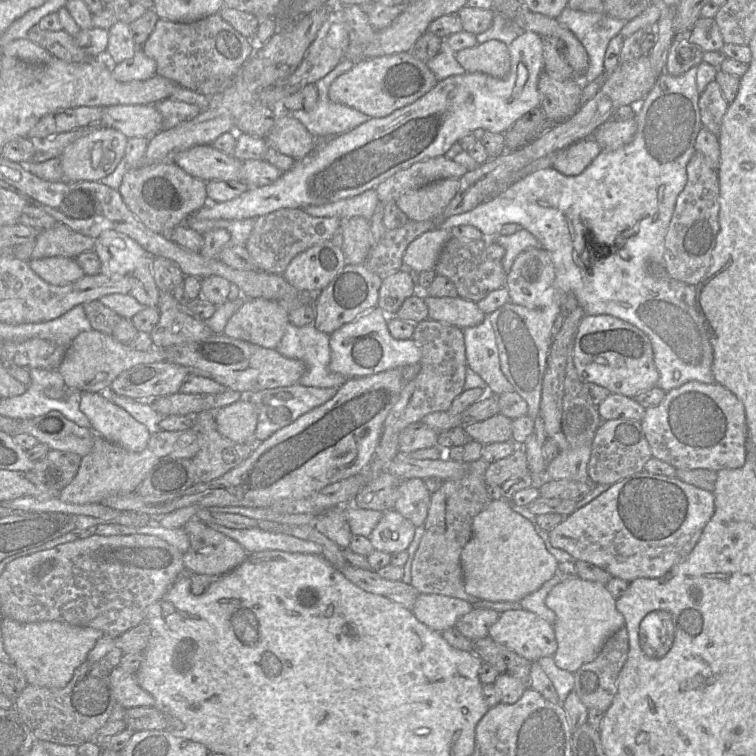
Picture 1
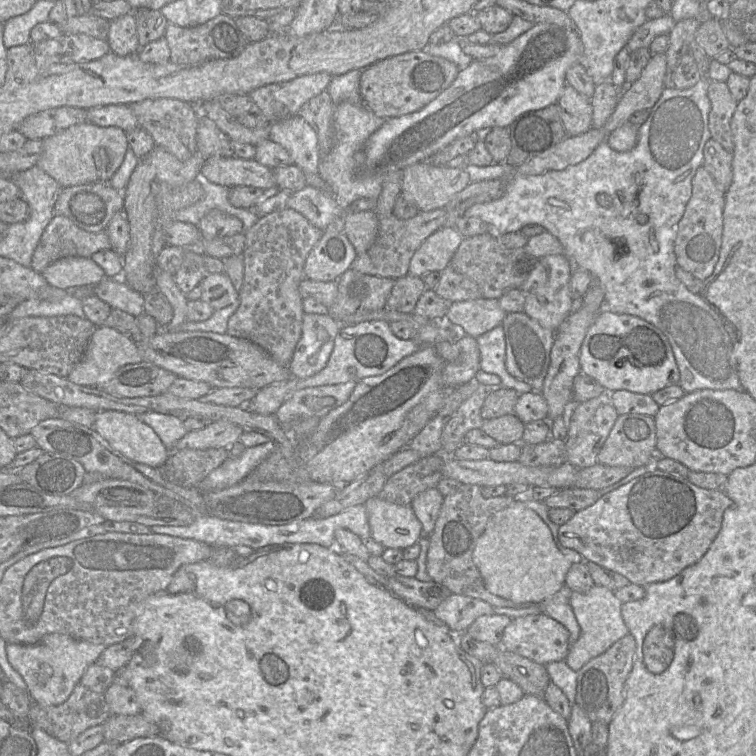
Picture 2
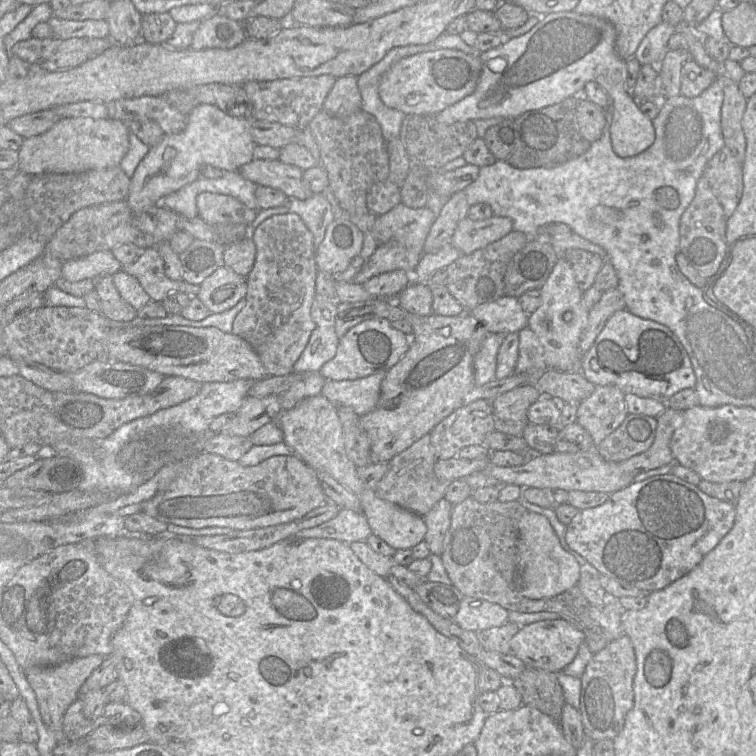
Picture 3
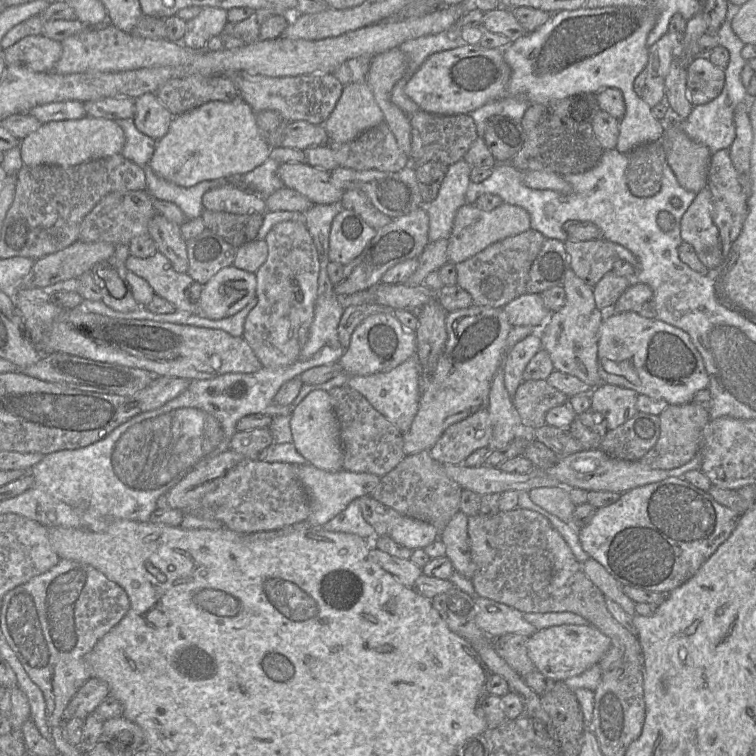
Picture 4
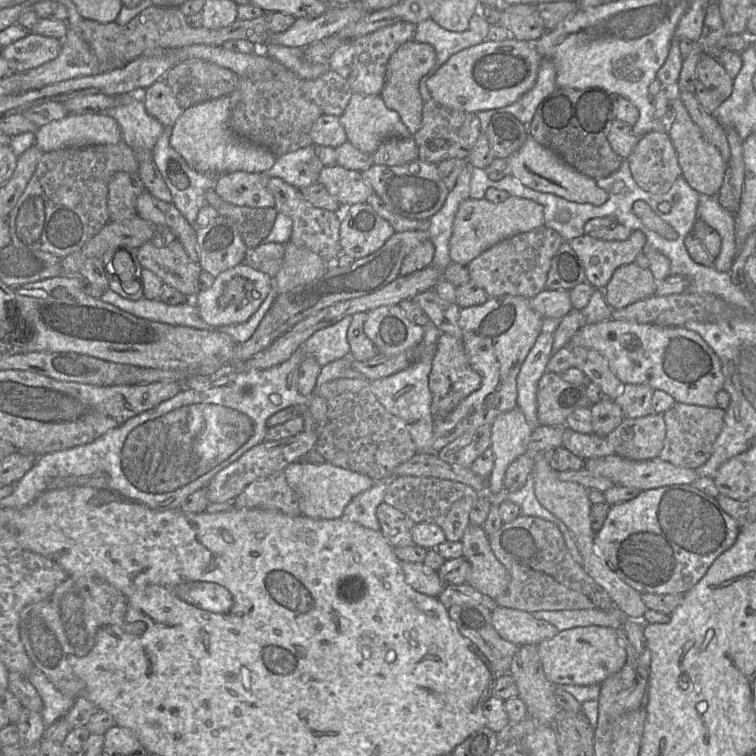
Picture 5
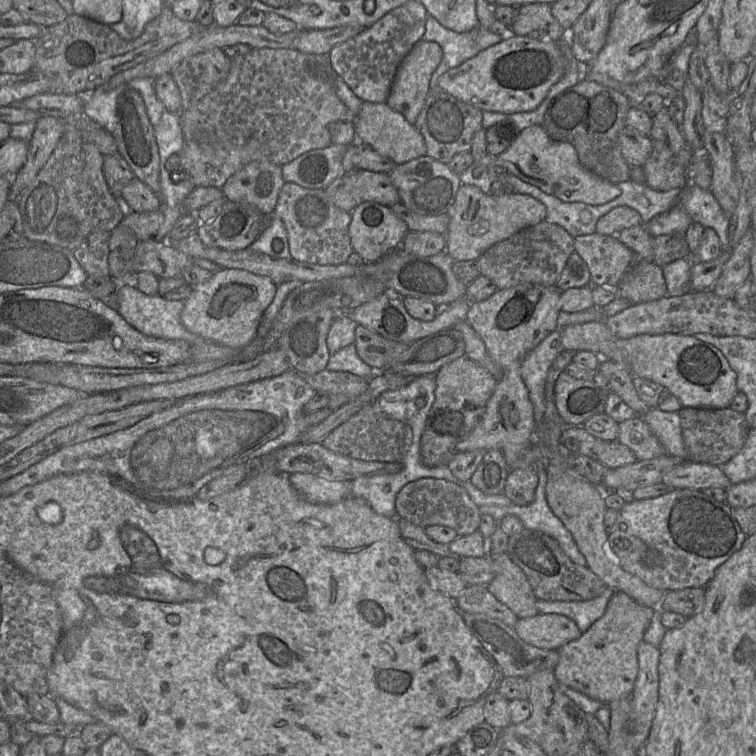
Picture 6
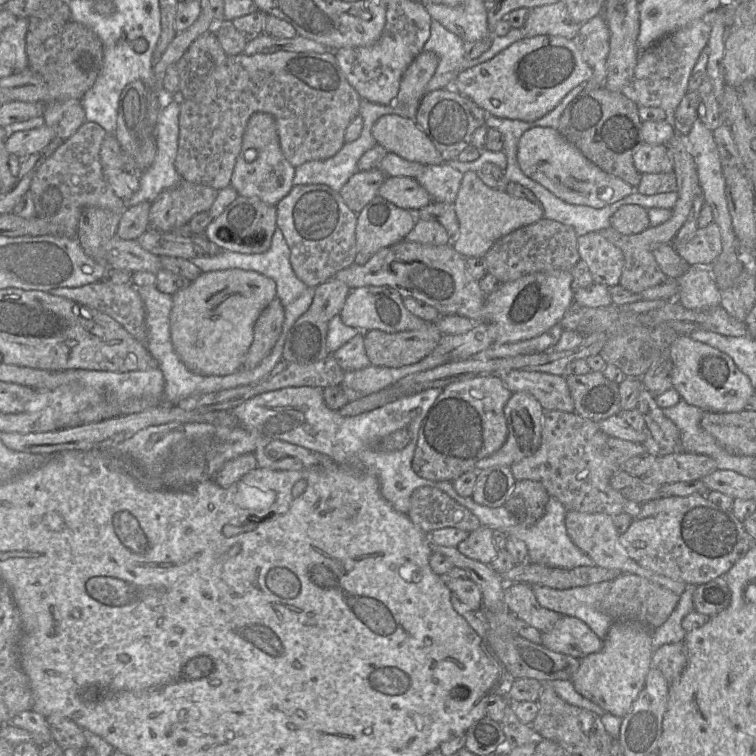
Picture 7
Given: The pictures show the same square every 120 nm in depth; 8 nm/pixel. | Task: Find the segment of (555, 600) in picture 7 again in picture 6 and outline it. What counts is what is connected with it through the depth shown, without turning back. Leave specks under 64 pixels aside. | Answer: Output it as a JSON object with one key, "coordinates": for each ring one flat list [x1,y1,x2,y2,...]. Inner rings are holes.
{"coordinates":[[611,587,597,597,586,601,537,600,536,606,542,614,562,614,572,619,582,632,603,616,610,599,616,591]]}

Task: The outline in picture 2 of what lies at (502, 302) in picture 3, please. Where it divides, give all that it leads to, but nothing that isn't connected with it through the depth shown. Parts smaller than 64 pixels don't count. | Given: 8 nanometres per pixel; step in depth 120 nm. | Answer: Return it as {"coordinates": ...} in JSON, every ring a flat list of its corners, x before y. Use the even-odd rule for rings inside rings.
{"coordinates":[[479,298,452,302,444,320,459,328,462,335,477,338,501,325,506,314,498,299]]}

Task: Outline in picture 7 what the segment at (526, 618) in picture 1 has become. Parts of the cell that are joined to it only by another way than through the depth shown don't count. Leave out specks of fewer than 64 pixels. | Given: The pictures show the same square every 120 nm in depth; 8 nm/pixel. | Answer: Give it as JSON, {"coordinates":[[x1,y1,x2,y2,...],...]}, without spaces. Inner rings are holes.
{"coordinates":[[613,621,603,640,602,649,580,659,580,666,571,677,576,691,606,712,623,718,643,689,651,668,652,634,653,629,640,622]]}

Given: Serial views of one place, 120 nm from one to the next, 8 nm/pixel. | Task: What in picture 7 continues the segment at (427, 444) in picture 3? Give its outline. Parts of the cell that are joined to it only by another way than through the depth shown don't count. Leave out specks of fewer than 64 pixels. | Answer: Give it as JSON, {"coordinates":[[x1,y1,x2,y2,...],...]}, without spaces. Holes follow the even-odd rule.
{"coordinates":[[422,486,413,492,406,514,427,534,444,527,472,532,481,525,478,517,468,508,431,486]]}

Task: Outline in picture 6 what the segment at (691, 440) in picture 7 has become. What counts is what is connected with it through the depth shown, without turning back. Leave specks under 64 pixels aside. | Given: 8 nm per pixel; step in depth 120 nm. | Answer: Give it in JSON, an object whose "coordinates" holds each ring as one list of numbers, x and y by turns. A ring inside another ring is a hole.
{"coordinates":[[656,407,650,409,642,419,663,445,667,455,679,459,688,458,678,412,666,412]]}

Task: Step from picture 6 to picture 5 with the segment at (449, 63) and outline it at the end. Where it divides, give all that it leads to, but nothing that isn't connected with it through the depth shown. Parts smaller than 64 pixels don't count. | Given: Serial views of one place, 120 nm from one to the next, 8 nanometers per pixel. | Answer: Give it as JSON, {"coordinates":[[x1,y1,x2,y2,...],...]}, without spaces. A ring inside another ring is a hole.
{"coordinates":[[431,18,416,25,412,40,427,43,434,47,436,60,427,76,432,76,452,55,485,41,480,35,469,30,462,32,449,31]]}

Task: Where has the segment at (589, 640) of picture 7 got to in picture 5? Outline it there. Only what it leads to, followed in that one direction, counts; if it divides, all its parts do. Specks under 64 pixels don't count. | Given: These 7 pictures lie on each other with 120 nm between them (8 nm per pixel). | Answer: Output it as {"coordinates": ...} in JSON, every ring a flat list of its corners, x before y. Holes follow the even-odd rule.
{"coordinates":[[498,606,491,611,492,623,502,638,518,646,538,645,560,631,553,624,537,619,531,612]]}

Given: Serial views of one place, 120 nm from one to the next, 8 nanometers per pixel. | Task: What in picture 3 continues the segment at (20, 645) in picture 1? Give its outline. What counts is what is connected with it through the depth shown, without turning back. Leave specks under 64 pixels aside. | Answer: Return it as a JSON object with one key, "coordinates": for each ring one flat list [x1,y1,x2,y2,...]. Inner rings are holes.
{"coordinates":[[93,654,54,666,34,666,24,671,27,681,36,694,42,719,58,743,67,740,63,732,63,717,66,710,78,698,81,686,103,659,104,656]]}

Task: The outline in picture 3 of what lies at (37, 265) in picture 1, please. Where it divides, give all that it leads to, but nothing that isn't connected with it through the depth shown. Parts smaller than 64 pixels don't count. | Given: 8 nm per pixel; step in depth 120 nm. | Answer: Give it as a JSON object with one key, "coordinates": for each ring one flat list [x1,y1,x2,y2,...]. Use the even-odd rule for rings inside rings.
{"coordinates":[[111,250,100,251,63,262,61,279,69,282,95,279,103,275,113,275,121,266]]}

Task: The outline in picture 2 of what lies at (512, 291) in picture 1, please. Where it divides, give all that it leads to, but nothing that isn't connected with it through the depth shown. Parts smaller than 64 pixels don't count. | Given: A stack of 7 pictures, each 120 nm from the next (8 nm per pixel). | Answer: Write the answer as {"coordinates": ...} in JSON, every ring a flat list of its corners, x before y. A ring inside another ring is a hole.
{"coordinates":[[564,254,547,255,540,258,526,281,519,288,525,297,523,312,541,326,555,332,572,313,572,298,569,281,573,263]]}

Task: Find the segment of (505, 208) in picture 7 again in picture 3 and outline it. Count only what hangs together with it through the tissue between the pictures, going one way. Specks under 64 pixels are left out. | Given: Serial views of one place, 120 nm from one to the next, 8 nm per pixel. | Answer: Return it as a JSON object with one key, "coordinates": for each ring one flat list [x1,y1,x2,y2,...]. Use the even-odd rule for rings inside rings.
{"coordinates":[[492,215,490,218,475,221,462,219,451,238,451,244,462,255,471,254,485,248,513,231,513,221,508,217]]}

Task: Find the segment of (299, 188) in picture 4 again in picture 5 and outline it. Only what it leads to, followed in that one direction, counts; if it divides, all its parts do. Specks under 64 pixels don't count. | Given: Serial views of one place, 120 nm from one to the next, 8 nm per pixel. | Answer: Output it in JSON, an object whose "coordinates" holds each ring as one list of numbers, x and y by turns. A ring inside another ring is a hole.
{"coordinates":[[337,165,324,166,317,183,324,185,328,192,337,198,342,210,354,204,366,203,367,198,374,194,371,185,364,179,362,172,347,170]]}

